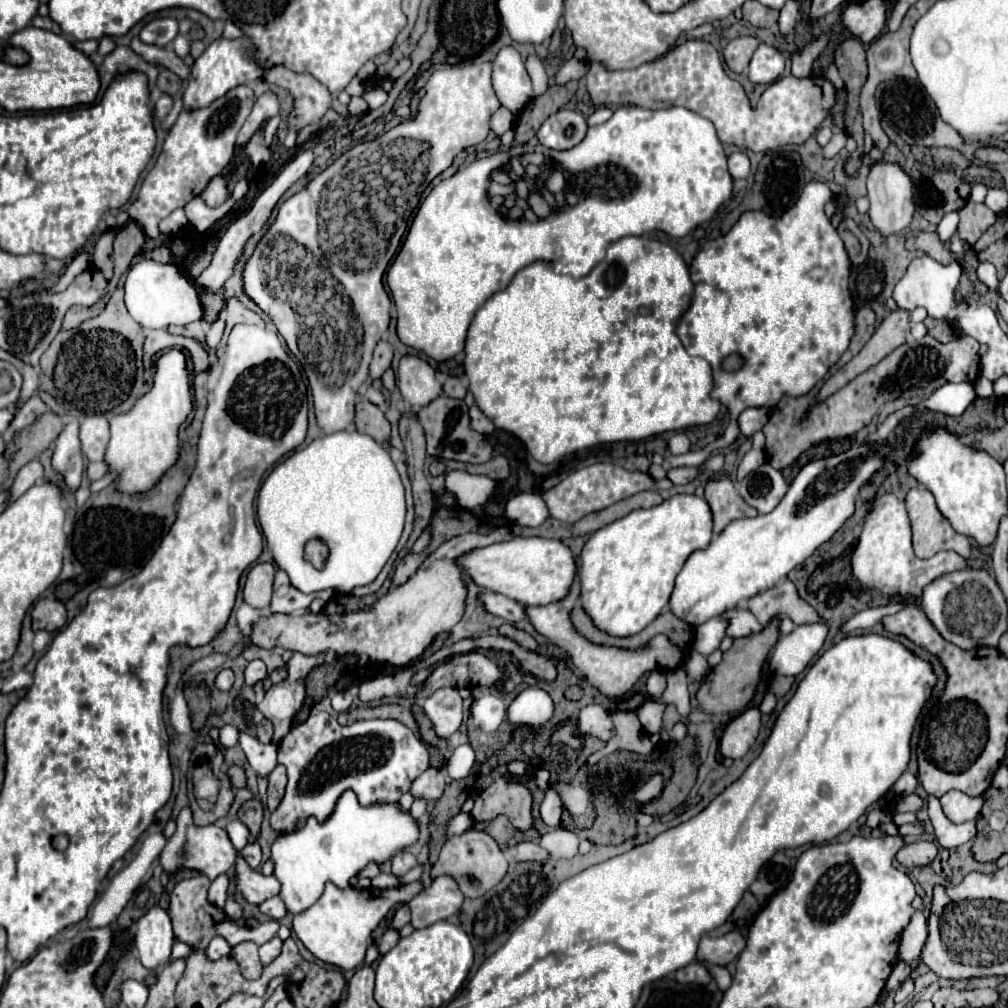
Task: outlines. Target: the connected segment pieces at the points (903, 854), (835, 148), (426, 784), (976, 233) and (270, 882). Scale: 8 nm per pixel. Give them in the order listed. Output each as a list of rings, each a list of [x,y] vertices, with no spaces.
[[[918,841],[918,843],[912,843],[912,845],[904,845],[898,853],[896,853],[896,859],[912,869],[912,867],[924,867],[928,863],[934,861],[934,857],[938,855],[938,849],[934,843],[928,843],[928,841]]]
[[[844,131],[836,133],[836,135],[832,137],[832,141],[824,147],[824,155],[826,155],[826,157],[834,157],[834,155],[844,147],[844,143],[846,143],[846,133],[844,133]]]
[[[428,767],[414,783],[412,783],[412,795],[414,797],[424,797],[424,799],[434,799],[434,797],[442,797],[446,787],[446,777],[440,769],[436,767]]]
[[[968,201],[958,213],[960,213],[958,235],[970,245],[974,245],[980,239],[980,235],[998,219],[996,213],[988,209],[984,203],[972,203],[972,201]]]
[[[236,863],[236,891],[252,905],[260,905],[266,897],[278,895],[280,883],[274,875],[264,876],[252,871],[248,863]]]

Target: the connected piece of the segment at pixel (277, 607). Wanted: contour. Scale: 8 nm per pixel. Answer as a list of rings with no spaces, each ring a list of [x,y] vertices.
[[[282,569],[276,571],[270,613],[294,613],[296,609],[306,611],[310,607],[312,599],[314,599],[314,595],[306,595],[306,593],[298,591],[296,587],[292,587],[288,575]]]

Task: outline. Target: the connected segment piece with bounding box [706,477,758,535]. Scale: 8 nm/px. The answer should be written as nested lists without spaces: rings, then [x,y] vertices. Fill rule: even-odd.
[[[726,477],[706,483],[706,501],[714,515],[714,535],[720,535],[728,523],[742,517],[756,517],[758,511],[746,505],[746,501],[736,493],[734,485]]]

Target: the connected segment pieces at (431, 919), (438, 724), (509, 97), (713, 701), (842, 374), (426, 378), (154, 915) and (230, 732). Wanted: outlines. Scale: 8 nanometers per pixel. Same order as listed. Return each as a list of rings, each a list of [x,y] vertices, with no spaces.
[[[440,875],[426,887],[420,895],[410,901],[412,927],[424,929],[436,921],[448,919],[458,913],[462,907],[464,895],[458,889],[458,883],[450,875]]]
[[[444,687],[432,693],[422,701],[426,715],[432,719],[438,737],[450,737],[456,733],[464,721],[462,713],[462,697],[458,689]]]
[[[502,47],[492,65],[492,85],[500,103],[512,113],[520,113],[534,97],[520,53],[514,47]]]
[[[774,617],[760,633],[734,639],[732,647],[724,653],[720,665],[710,669],[710,673],[702,681],[702,687],[698,691],[698,701],[704,711],[708,711],[712,715],[722,715],[722,713],[740,713],[746,709],[746,705],[754,697],[756,685],[760,681],[762,663],[766,661],[770,649],[778,641],[778,633],[780,633],[778,625],[780,625],[780,621],[778,621],[778,617]]]
[[[904,309],[892,311],[880,323],[880,327],[872,335],[872,339],[864,345],[864,349],[856,357],[852,357],[842,369],[838,369],[836,375],[832,375],[824,383],[824,387],[818,393],[818,401],[822,401],[824,397],[836,393],[848,381],[852,381],[852,377],[858,377],[860,373],[864,373],[864,369],[870,369],[872,365],[880,363],[888,353],[892,353],[896,347],[906,343],[910,327],[912,325],[910,325],[910,313],[908,311],[904,311]]]
[[[404,355],[400,359],[396,383],[402,397],[414,407],[428,405],[428,401],[436,399],[442,391],[442,385],[434,377],[434,369],[416,355]]]
[[[152,907],[142,919],[138,919],[136,925],[136,947],[140,953],[140,963],[150,971],[168,965],[172,961],[174,945],[174,933],[168,913],[160,907]]]
[[[224,725],[220,729],[220,745],[222,747],[232,747],[238,743],[238,737],[240,737],[240,731],[234,727],[234,725]]]

